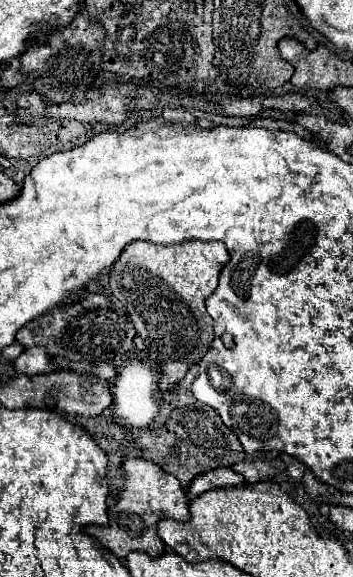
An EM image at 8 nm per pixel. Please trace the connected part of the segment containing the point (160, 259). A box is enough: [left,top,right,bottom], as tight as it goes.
[110,242,230,390]

